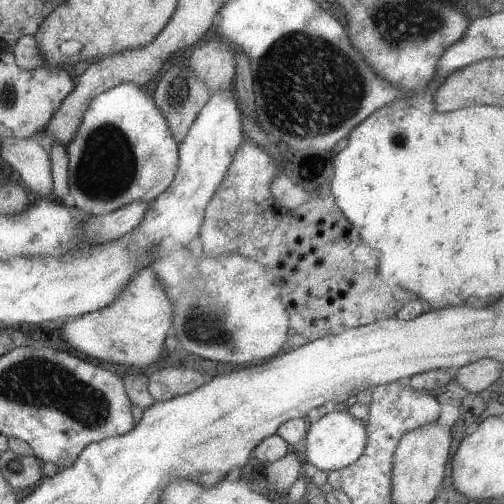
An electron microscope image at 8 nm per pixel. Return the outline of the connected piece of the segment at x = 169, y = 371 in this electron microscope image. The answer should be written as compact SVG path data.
M167 366L148 373L148 391L153 400L163 402L205 384L212 374L201 374L185 366Z

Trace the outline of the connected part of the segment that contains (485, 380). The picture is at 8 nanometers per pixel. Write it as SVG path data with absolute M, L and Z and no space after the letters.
M479 359L458 368L454 380L468 392L481 392L501 376L501 363L493 359Z

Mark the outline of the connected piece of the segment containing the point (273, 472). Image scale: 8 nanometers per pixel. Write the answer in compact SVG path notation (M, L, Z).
M290 448L285 456L265 466L264 478L272 488L271 494L281 494L284 497L291 484L295 482L297 474L301 473L303 462L297 453Z

